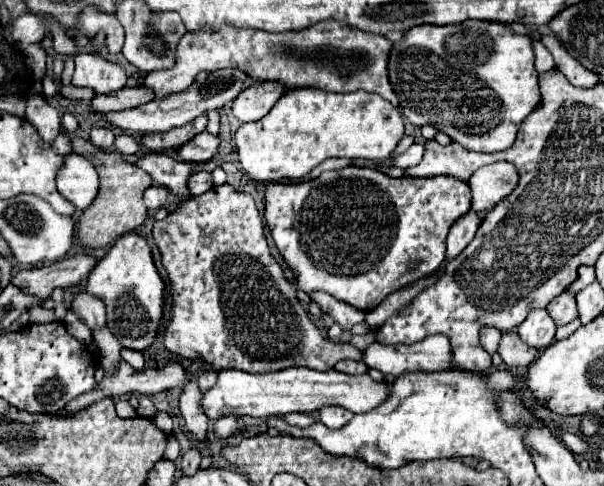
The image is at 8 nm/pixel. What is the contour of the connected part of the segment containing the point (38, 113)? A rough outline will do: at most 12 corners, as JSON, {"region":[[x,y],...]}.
{"region":[[44,93],[26,99],[26,121],[46,143],[60,135],[60,115]]}

